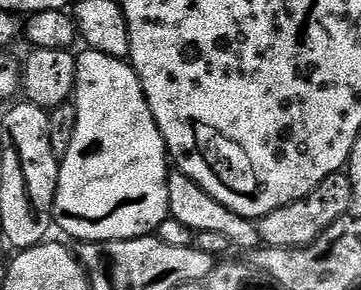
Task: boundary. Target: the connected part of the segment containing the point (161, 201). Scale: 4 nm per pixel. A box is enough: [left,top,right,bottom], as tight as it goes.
[54,48,169,242]

